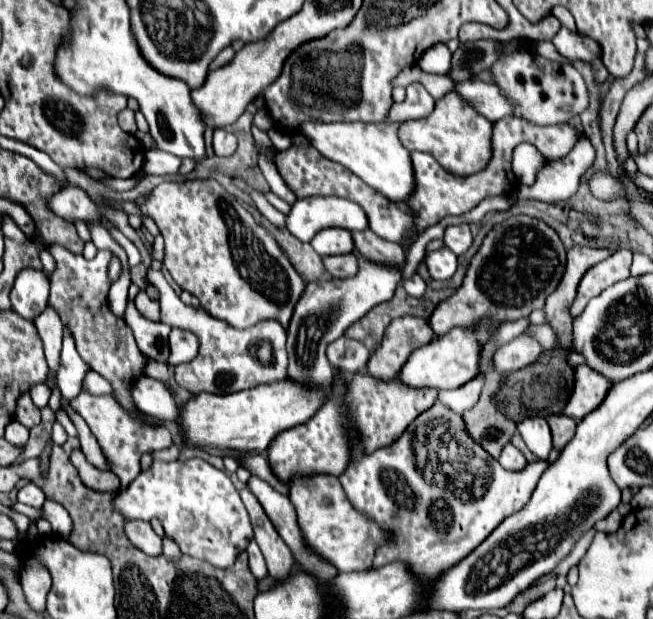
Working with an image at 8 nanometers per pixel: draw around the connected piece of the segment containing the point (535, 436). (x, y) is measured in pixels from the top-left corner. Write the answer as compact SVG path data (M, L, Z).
M526 418L518 424L518 430L530 448L532 454L536 454L540 460L546 460L552 450L552 434L548 428L548 422L544 418Z

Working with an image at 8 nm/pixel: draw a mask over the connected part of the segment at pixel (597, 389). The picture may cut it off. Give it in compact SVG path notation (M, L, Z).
M578 366L574 390L568 398L564 414L574 420L582 420L586 414L596 410L596 406L600 406L610 386L612 382L608 382L608 378L602 378L602 374L596 374L596 370L590 366Z

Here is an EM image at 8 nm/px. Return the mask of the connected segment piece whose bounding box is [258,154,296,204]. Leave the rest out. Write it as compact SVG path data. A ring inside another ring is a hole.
M260 154L260 156L258 156L258 166L260 166L260 170L262 170L266 182L270 184L270 190L272 190L278 198L282 198L282 200L286 200L288 204L292 204L292 202L296 200L296 196L294 196L292 190L288 190L288 186L282 182L282 176L278 174L274 162L268 160L268 158L264 158L264 156Z

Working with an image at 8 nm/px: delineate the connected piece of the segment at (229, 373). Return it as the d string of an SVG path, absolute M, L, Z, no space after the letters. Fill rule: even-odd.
M148 268L148 280L152 286L158 288L160 292L160 310L162 310L162 322L168 322L170 326L178 326L178 328L184 328L184 330L192 330L198 340L200 340L200 352L198 356L188 362L188 364L180 364L176 366L176 382L178 386L190 390L192 394L200 394L200 392L212 392L212 394L232 394L232 392L240 392L240 390L246 390L246 388L254 388L258 384L268 384L268 382L274 382L274 380L282 380L286 376L286 366L288 366L288 356L286 356L286 334L284 334L284 328L274 322L274 320L266 320L266 322L260 322L252 328L246 328L246 330L236 330L234 326L230 326L228 322L222 322L222 320L216 320L212 318L206 310L198 308L194 310L192 306L186 306L176 294L174 290L170 288L170 284L164 280L162 272L154 272L152 268ZM264 346L270 348L270 356L268 358L260 358Z

